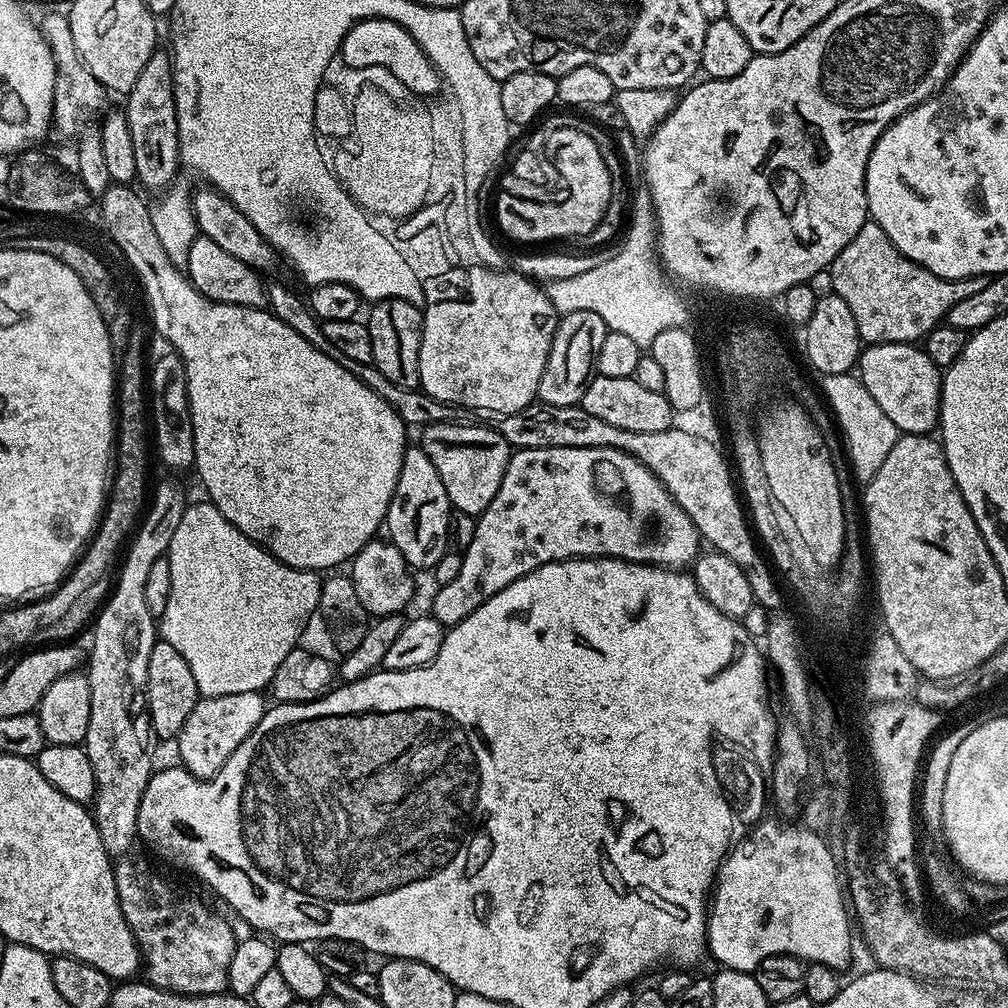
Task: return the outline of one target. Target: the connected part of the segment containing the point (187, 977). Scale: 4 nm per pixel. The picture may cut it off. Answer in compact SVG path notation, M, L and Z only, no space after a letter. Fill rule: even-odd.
M120 858L115 861L116 869L116 889L118 890L118 902L122 906L122 914L134 934L136 944L140 948L142 957L142 972L147 983L153 984L155 988L165 988L168 992L181 992L184 996L214 996L223 993L228 986L228 971L230 970L230 958L234 958L236 949L237 933L232 933L232 928L216 912L211 912L202 901L196 896L191 896L184 888L179 888L176 884L171 884L160 872L155 872L144 860L132 860L133 858Z

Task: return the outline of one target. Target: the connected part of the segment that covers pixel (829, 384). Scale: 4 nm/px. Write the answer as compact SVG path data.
M843 372L842 374L830 374L823 377L824 390L823 399L838 425L839 435L842 437L843 446L846 449L850 468L855 479L867 482L876 477L876 471L886 462L890 450L894 450L896 441L902 433L886 418L882 406L870 398L870 390L866 390L864 383L855 375Z

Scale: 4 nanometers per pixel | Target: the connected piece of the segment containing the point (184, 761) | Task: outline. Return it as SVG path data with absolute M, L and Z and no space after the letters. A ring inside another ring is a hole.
M256 691L200 697L176 739L181 767L200 780L210 780L253 732L266 711L265 697Z

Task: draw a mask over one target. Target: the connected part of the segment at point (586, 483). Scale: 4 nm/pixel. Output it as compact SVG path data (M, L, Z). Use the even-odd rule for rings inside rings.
M521 448L513 451L508 460L508 469L502 478L502 486L498 486L498 494L494 494L494 502L490 502L490 506L486 506L484 513L477 519L474 542L470 542L470 546L462 552L462 570L458 570L454 582L446 582L435 589L437 592L432 600L430 614L445 626L462 622L470 618L470 614L474 614L478 606L494 598L498 590L510 586L510 582L530 574L530 570L538 566L559 560L574 560L585 556L613 556L616 560L630 560L634 564L655 564L662 568L684 570L695 561L697 556L701 555L700 544L702 545L702 537L697 532L694 522L690 522L686 510L678 506L678 502L669 494L668 487L636 456L630 456L617 448Z

